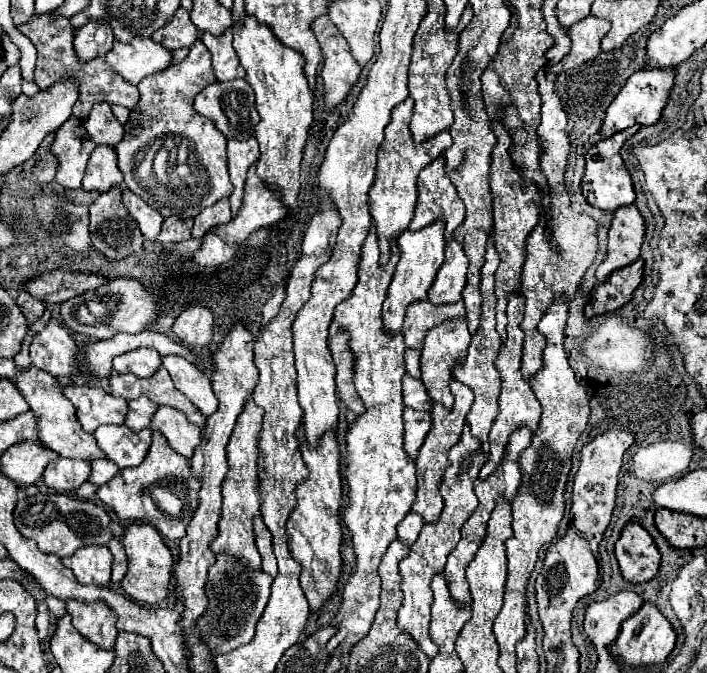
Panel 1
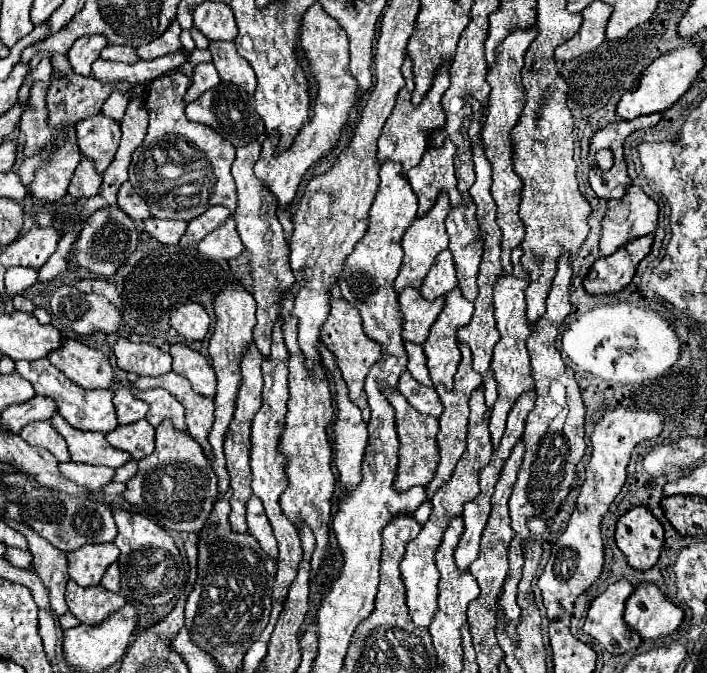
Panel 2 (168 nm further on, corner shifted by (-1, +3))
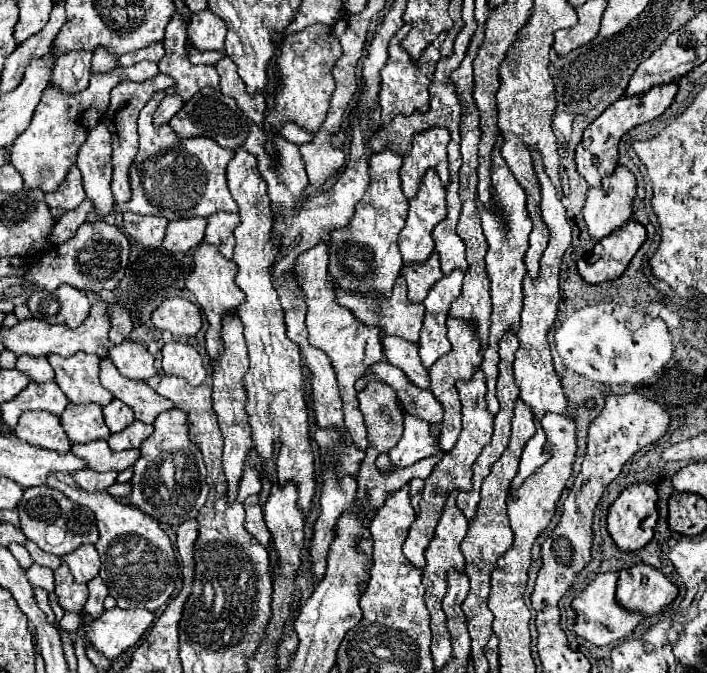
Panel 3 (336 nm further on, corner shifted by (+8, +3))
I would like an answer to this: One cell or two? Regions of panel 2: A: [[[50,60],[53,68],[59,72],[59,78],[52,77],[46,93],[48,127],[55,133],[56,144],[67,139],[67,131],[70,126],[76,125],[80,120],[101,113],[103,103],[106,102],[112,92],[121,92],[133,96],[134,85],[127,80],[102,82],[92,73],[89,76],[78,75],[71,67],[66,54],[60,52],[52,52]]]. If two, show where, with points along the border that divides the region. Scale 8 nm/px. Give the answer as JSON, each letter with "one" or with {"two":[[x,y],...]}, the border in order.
{"A":"one"}

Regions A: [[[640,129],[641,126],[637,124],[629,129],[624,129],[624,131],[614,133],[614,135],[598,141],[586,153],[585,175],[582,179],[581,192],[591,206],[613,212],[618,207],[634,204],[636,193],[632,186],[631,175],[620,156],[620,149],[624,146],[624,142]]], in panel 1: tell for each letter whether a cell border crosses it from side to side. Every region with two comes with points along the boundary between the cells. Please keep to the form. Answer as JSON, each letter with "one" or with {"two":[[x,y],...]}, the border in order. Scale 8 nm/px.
{"A":"one"}

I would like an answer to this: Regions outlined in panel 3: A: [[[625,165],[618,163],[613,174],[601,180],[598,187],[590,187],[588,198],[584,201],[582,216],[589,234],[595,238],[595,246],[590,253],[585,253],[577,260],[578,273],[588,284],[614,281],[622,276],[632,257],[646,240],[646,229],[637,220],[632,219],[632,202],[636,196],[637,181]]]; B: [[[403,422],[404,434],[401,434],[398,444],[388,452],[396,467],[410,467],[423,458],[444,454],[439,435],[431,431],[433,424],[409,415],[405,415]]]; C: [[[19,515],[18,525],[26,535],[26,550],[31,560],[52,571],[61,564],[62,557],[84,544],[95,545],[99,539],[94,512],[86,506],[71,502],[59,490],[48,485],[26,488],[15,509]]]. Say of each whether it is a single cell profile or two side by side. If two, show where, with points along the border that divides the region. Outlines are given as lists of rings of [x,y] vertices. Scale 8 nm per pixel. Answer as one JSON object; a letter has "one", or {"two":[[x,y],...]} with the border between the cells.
{"A":{"two":[[631,219],[628,219],[616,230],[596,242]]},"B":"one","C":{"two":[[27,540],[30,539],[44,551],[58,555],[61,558]]}}

